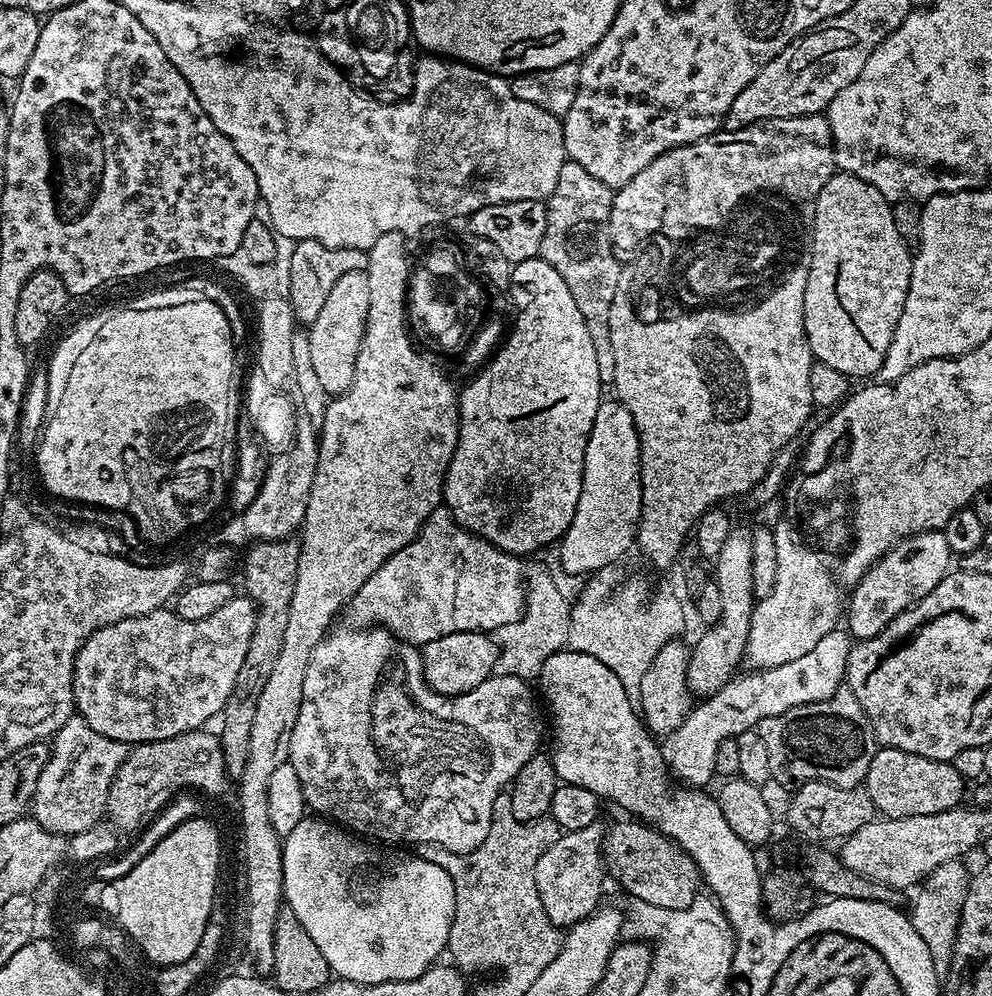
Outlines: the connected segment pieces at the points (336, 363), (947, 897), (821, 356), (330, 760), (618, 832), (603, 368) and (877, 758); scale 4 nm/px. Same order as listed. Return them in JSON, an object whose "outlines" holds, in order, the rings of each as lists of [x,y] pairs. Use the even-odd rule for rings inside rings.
{"outlines":[[[[367,271],[342,274],[338,282],[330,289],[330,294],[314,322],[307,329],[310,338],[310,359],[314,365],[314,371],[320,381],[322,390],[328,392],[329,397],[341,396],[354,382],[354,366],[362,346],[362,338],[366,330],[366,314],[370,310],[370,278]]],[[[957,858],[936,867],[921,883],[914,908],[912,912],[910,911],[911,922],[918,936],[922,938],[922,942],[926,942],[930,956],[934,958],[934,966],[938,974],[947,973],[951,969],[957,926],[971,884],[971,873],[963,864],[964,862]]],[[[839,170],[833,172],[830,182],[822,186],[822,190],[816,195],[812,210],[812,257],[810,258],[810,278],[806,278],[806,294],[804,295],[804,325],[806,326],[806,338],[810,342],[810,350],[813,357],[819,363],[826,366],[834,366],[834,370],[842,370],[850,378],[856,376],[875,377],[876,371],[886,362],[886,350],[890,350],[890,342],[894,342],[894,329],[898,326],[898,318],[902,318],[902,306],[906,306],[906,294],[910,290],[910,274],[912,273],[913,253],[910,246],[898,234],[894,227],[894,214],[892,204],[870,182],[862,182],[849,172]]],[[[347,626],[348,628],[333,627],[328,635],[324,637],[322,642],[318,642],[318,646],[314,646],[314,654],[310,654],[310,666],[306,666],[306,679],[302,685],[302,706],[298,710],[298,722],[294,722],[294,734],[290,734],[290,754],[288,755],[288,763],[294,766],[294,770],[298,773],[298,780],[302,782],[302,794],[304,795],[304,803],[309,809],[312,808],[313,813],[319,814],[321,817],[327,818],[345,829],[351,830],[353,833],[359,834],[364,838],[371,838],[376,842],[384,842],[380,840],[389,840],[389,845],[400,846],[396,844],[413,844],[419,846],[421,844],[437,844],[451,852],[472,852],[478,846],[482,846],[486,842],[486,834],[490,834],[490,822],[492,821],[492,811],[494,810],[494,802],[502,793],[511,785],[512,780],[518,774],[518,770],[522,770],[522,766],[526,766],[526,762],[530,762],[532,756],[537,755],[541,751],[540,739],[545,739],[546,724],[540,721],[540,712],[542,716],[542,708],[536,705],[536,696],[532,693],[533,685],[527,680],[518,678],[517,676],[502,676],[493,674],[489,680],[482,682],[482,686],[478,686],[469,692],[463,692],[457,696],[443,696],[438,694],[426,682],[424,671],[422,670],[422,658],[420,657],[420,648],[417,645],[408,643],[407,640],[399,640],[393,632],[389,632],[386,628],[379,626]]],[[[624,819],[628,820],[620,820],[617,824],[610,825],[602,836],[602,855],[607,875],[611,879],[613,876],[629,892],[629,897],[652,906],[662,906],[666,910],[689,908],[702,892],[702,877],[694,858],[690,858],[690,854],[683,852],[673,840],[639,819]]],[[[565,159],[562,170],[558,170],[558,182],[546,201],[546,234],[542,234],[542,246],[539,259],[550,262],[574,297],[574,303],[582,314],[582,322],[586,322],[586,330],[590,330],[590,338],[594,338],[594,358],[598,358],[598,374],[601,385],[611,385],[614,378],[614,349],[610,347],[610,302],[614,302],[615,291],[618,290],[621,263],[612,253],[613,244],[610,230],[610,210],[612,209],[613,189],[608,188],[598,178],[593,178],[578,162]]],[[[877,747],[862,787],[870,794],[870,802],[874,802],[877,813],[890,820],[903,816],[942,814],[965,803],[966,781],[958,770],[954,770],[951,762],[922,758],[922,754],[906,754],[906,750],[897,748]]]]}

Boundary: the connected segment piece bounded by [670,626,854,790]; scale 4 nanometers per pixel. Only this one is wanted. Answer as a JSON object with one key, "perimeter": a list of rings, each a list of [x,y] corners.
{"perimeter":[[[838,626],[826,634],[826,638],[821,638],[810,654],[802,654],[802,658],[794,658],[794,662],[785,662],[783,666],[749,671],[749,676],[733,675],[722,690],[701,699],[670,737],[670,768],[675,779],[693,789],[703,789],[708,786],[704,784],[714,780],[714,757],[722,742],[756,728],[762,718],[786,714],[786,710],[794,710],[810,702],[822,702],[834,695],[845,683],[853,643],[853,637]]]}

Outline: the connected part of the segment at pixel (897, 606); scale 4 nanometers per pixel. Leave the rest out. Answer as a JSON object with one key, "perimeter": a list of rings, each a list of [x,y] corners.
{"perimeter":[[[943,531],[919,532],[899,540],[877,564],[866,570],[866,574],[851,589],[852,597],[846,600],[847,631],[857,641],[882,634],[882,630],[886,630],[886,626],[890,626],[898,614],[926,598],[926,594],[930,594],[930,590],[934,590],[934,586],[948,576],[953,567],[952,560],[954,553]]]}

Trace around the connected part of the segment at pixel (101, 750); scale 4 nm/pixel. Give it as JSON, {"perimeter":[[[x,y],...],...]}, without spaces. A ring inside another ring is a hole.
{"perimeter":[[[73,714],[66,722],[66,726],[62,726],[56,731],[56,735],[51,737],[51,744],[52,753],[43,761],[38,786],[32,795],[30,816],[46,830],[70,838],[82,830],[90,830],[95,824],[101,823],[105,819],[110,786],[122,766],[126,746],[114,738],[106,738],[106,734],[98,734],[98,730],[91,728],[78,714]]]}

